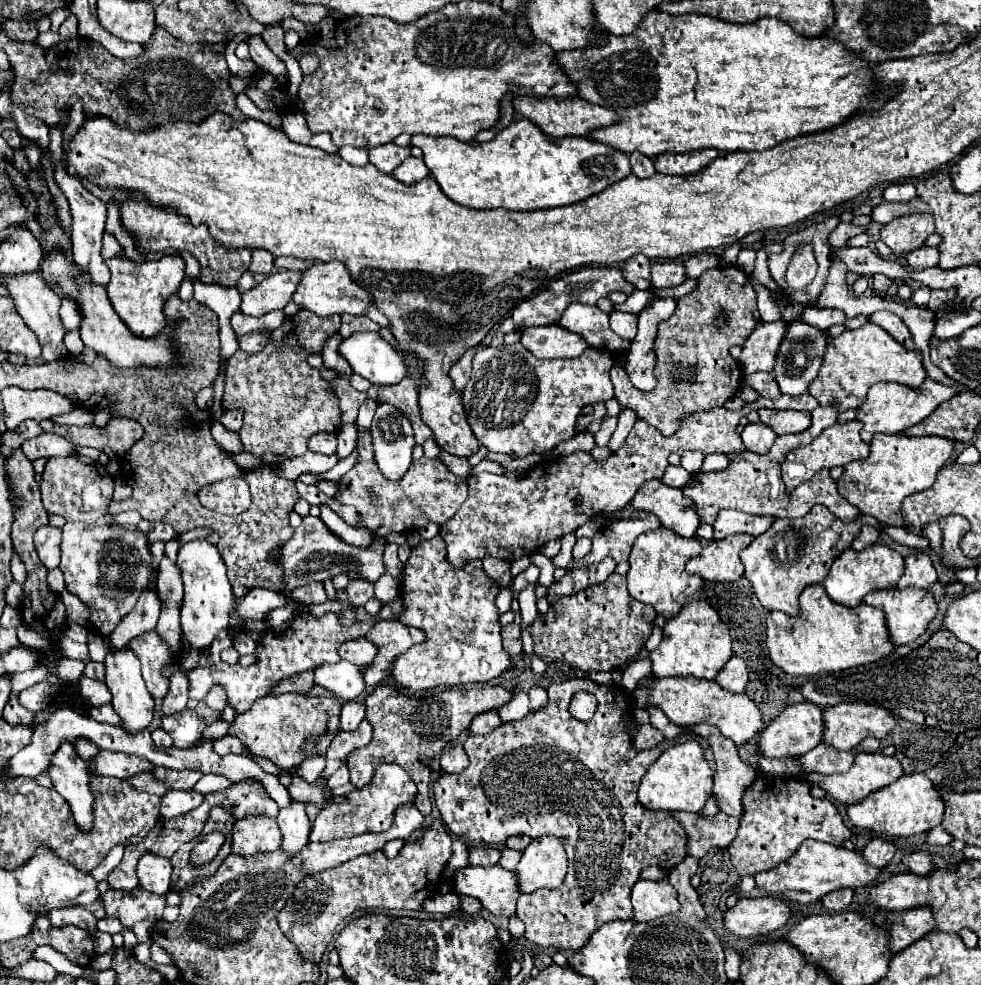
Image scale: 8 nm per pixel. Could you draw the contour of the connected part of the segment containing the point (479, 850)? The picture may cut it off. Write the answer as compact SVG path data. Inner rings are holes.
M474 847L470 849L470 865L496 865L500 859L500 851L498 849L490 849L490 847Z

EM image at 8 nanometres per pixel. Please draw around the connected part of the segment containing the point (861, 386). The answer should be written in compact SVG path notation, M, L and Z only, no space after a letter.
M868 321L864 327L844 331L842 335L828 341L820 373L808 387L808 393L814 395L820 405L834 405L836 409L846 411L850 407L860 407L874 383L896 381L902 385L918 387L924 379L926 371L922 369L922 355L898 345L890 333Z

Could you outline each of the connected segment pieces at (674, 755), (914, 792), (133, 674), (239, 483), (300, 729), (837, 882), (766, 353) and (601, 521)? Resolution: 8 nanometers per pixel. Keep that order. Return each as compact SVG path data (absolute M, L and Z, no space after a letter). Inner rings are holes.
M684 741L674 747L662 751L662 755L646 769L640 789L638 801L646 809L664 809L664 811L692 811L698 813L706 799L712 793L712 769L708 767L702 747L696 741Z
M910 773L902 775L894 783L886 785L884 789L878 789L870 793L866 799L846 805L846 815L856 827L870 829L884 835L896 835L896 837L908 837L916 833L924 833L936 825L940 825L944 813L944 803L938 797L932 781L924 773Z
M122 647L122 649L110 649L110 653L104 659L106 665L106 685L112 691L112 705L116 709L116 713L122 717L122 727L126 731L140 731L146 729L152 721L152 713L154 713L154 699L150 697L144 679L140 675L140 661L134 655L132 649Z
M228 477L204 485L198 491L198 499L202 507L222 515L240 515L250 507L250 491L244 477Z
M284 693L280 697L266 695L258 699L248 711L238 713L230 723L228 733L238 737L242 745L260 757L268 757L282 769L290 769L300 765L306 757L302 757L302 741L310 737L318 737L322 745L318 745L318 755L326 753L330 741L338 733L338 717L340 703L332 697L308 697L300 693Z
M808 839L798 847L798 851L790 859L782 861L778 867L770 871L756 873L754 879L756 879L756 889L772 897L784 897L792 903L806 905L806 903L814 903L822 899L826 893L836 889L844 889L844 887L858 889L858 887L870 885L878 875L880 875L880 869L870 869L870 865L862 861L860 853Z
M778 319L774 323L762 323L744 343L740 363L746 375L754 371L772 371L776 365L778 349L788 333L788 323Z
M650 479L650 481L644 481L642 487L634 493L634 497L630 499L630 509L628 511L620 511L618 517L604 517L604 513L594 513L590 519L598 525L612 525L616 521L628 521L632 519L634 515L638 515L640 511L646 511L646 513L654 513L660 523L676 533L680 533L682 537L694 537L696 535L696 529L700 527L700 517L696 513L696 507L694 507L694 501L690 497L684 495L684 489L678 489L678 487L670 487L666 483L662 483L660 479Z

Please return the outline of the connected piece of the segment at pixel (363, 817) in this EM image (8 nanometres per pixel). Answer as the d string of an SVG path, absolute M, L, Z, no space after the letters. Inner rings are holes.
M380 765L378 773L374 775L374 781L366 789L356 789L354 793L348 793L346 799L334 799L326 809L318 813L312 825L310 841L332 841L332 839L344 839L344 837L356 837L362 833L380 833L388 831L394 823L394 813L404 803L414 803L416 797L416 785L414 781L404 773L404 769L398 769L398 765Z

